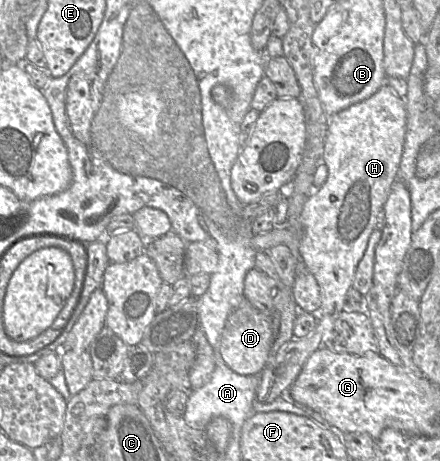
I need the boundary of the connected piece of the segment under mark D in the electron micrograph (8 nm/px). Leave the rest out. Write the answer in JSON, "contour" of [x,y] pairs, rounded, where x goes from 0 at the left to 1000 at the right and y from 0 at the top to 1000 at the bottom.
{"contour":[[[564,651],[530,672],[516,688],[502,725],[498,761],[514,792],[545,813],[591,811],[605,794],[618,753],[620,718],[616,694]]]}

